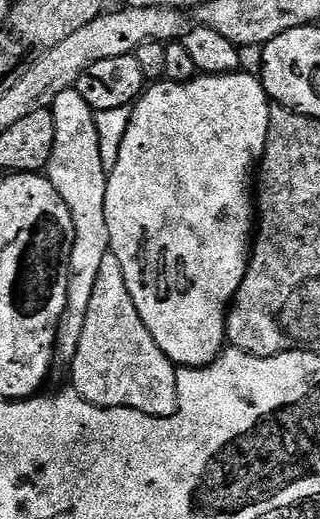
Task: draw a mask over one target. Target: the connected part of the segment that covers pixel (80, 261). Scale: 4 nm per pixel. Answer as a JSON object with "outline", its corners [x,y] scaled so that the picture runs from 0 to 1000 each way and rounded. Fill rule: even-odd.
{"outline":[[[241,173],[200,175],[172,187],[159,208],[172,233],[172,279],[159,287],[147,341],[159,356],[172,356],[172,372],[197,380],[197,395],[222,403],[222,426],[234,434],[234,464],[222,480],[222,511],[209,534],[209,595],[191,613],[191,624],[178,636],[175,682],[225,696],[234,688],[234,672],[247,665],[247,647],[259,642],[259,618],[272,615],[272,588],[284,584],[284,563],[297,557],[297,539],[309,534],[309,516],[322,495],[347,489],[341,480],[341,451],[334,449],[334,349],[341,333],[322,318],[322,303],[309,297],[309,249],[297,249],[297,220],[284,202],[259,195],[259,187]]]}

